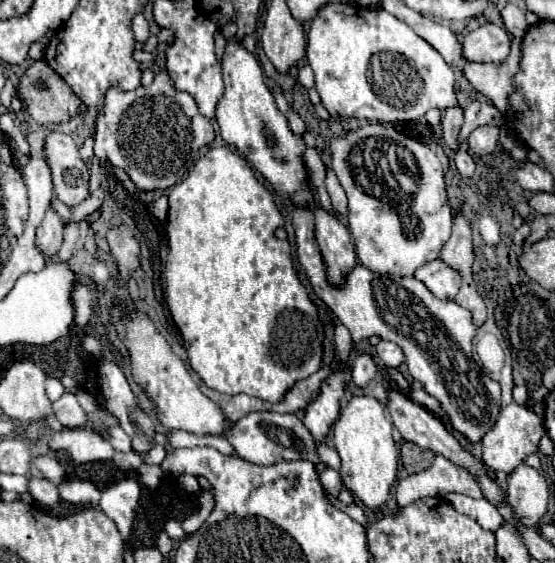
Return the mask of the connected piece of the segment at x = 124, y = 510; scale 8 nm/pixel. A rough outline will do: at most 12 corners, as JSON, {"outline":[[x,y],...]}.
{"outline":[[139,484],[109,486],[99,510],[115,522],[125,544],[131,532]]}

